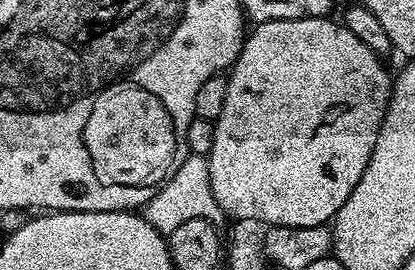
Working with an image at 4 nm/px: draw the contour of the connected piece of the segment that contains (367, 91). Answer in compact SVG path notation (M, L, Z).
M331 17L270 20L253 25L245 37L244 47L227 75L226 105L222 108L222 116L218 116L215 121L214 148L210 148L210 152L206 155L210 168L210 188L214 188L214 200L218 200L218 204L229 219L262 220L269 226L290 228L323 226L331 223L336 217L338 208L342 208L350 192L354 192L354 184L362 180L362 172L366 172L366 164L370 164L370 156L374 152L382 120L386 116L394 78L391 73L388 75L388 70L384 67L385 59L381 55L375 54L366 44L362 44L362 40L358 40L358 36L354 36L354 32L347 30L339 21L332 21Z

